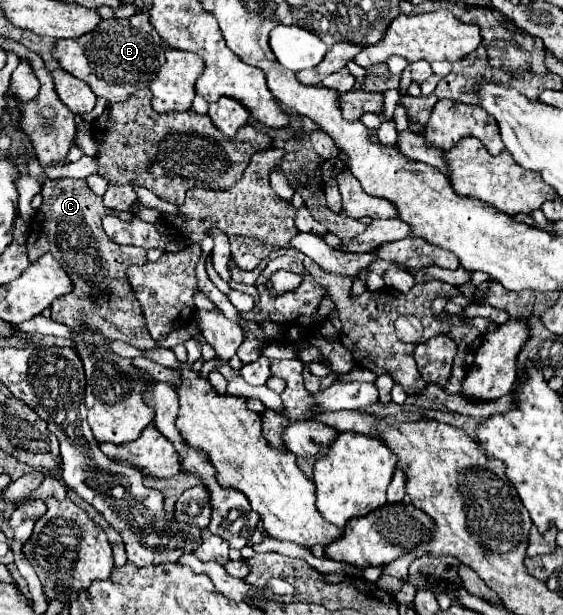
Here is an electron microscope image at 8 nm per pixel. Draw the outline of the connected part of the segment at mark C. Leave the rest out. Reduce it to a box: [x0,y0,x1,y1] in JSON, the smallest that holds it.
[26,179,156,349]

